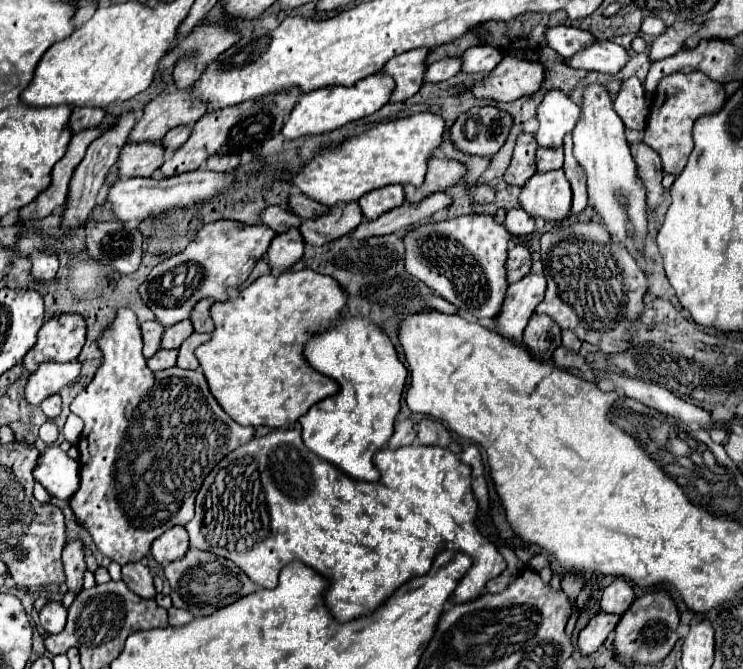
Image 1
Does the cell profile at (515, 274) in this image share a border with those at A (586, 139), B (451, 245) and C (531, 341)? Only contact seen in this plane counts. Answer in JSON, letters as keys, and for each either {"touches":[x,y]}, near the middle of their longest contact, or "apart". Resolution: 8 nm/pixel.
{"A":"apart","B":{"touches":[506,261]},"C":"apart"}

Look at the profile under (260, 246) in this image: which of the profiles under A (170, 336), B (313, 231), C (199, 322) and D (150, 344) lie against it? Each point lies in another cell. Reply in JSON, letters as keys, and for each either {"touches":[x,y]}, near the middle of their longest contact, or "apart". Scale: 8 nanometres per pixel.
{"A":{"touches":[177,322]},"B":"apart","C":{"touches":[197,302]},"D":{"touches":[159,323]}}

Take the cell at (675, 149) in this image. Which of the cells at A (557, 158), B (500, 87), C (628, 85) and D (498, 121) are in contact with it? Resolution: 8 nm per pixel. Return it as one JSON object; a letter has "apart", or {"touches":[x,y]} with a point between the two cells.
{"A":"apart","B":"apart","C":{"touches":[647,116]},"D":"apart"}

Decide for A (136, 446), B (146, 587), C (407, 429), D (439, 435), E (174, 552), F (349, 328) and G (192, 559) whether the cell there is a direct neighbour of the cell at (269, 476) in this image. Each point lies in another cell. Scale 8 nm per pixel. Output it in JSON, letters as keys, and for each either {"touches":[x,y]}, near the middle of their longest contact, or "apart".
{"A":{"touches":[209,472]},"B":"apart","C":{"touches":[400,447]},"D":{"touches":[438,445]},"E":{"touches":[188,535]},"F":{"touches":[340,469]},"G":{"touches":[230,560]}}

